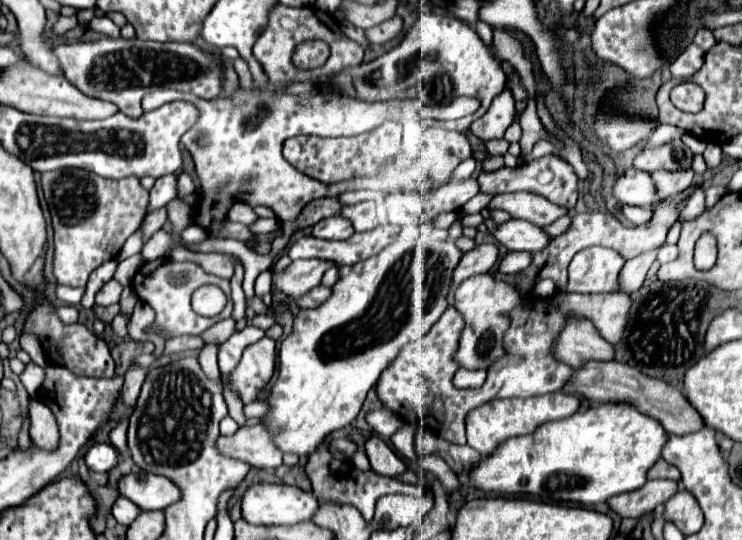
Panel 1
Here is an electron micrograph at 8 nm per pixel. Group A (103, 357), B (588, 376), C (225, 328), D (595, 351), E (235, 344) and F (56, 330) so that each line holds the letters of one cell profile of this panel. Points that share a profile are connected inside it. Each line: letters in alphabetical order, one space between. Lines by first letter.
A F
B
C
D
E

